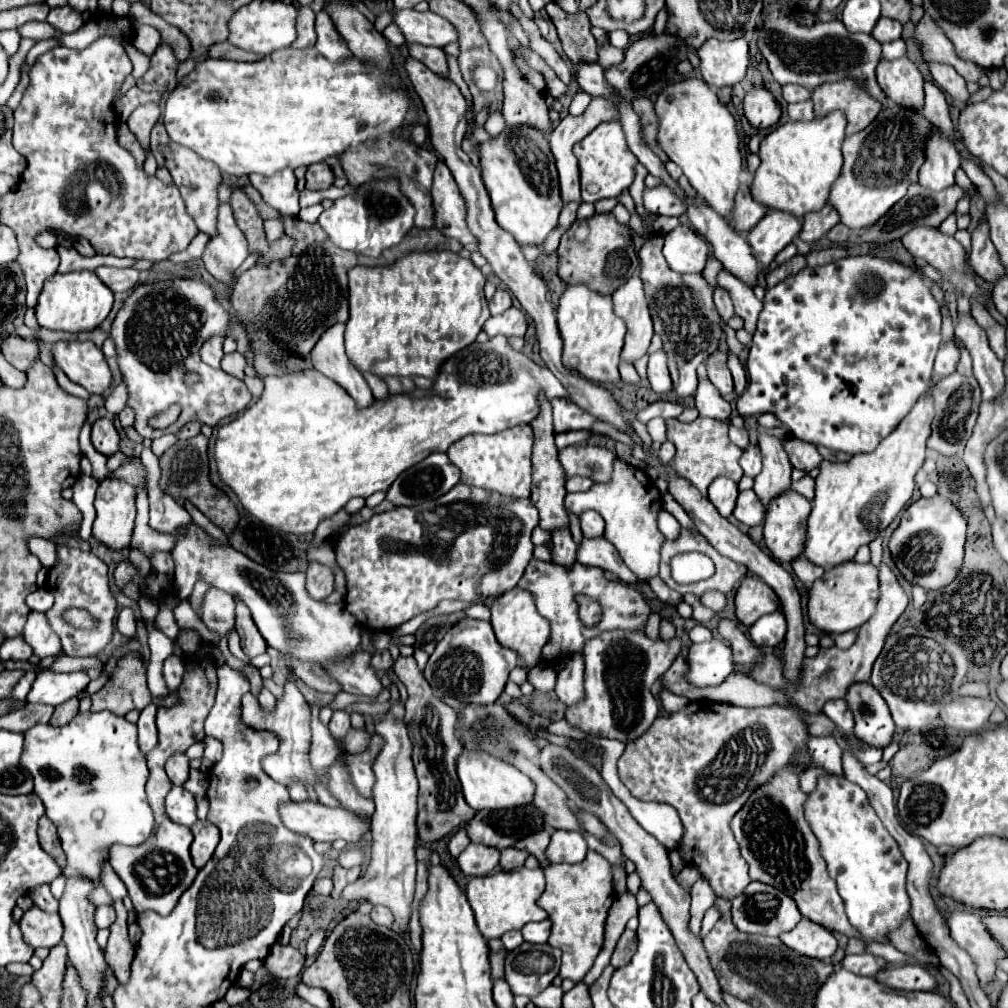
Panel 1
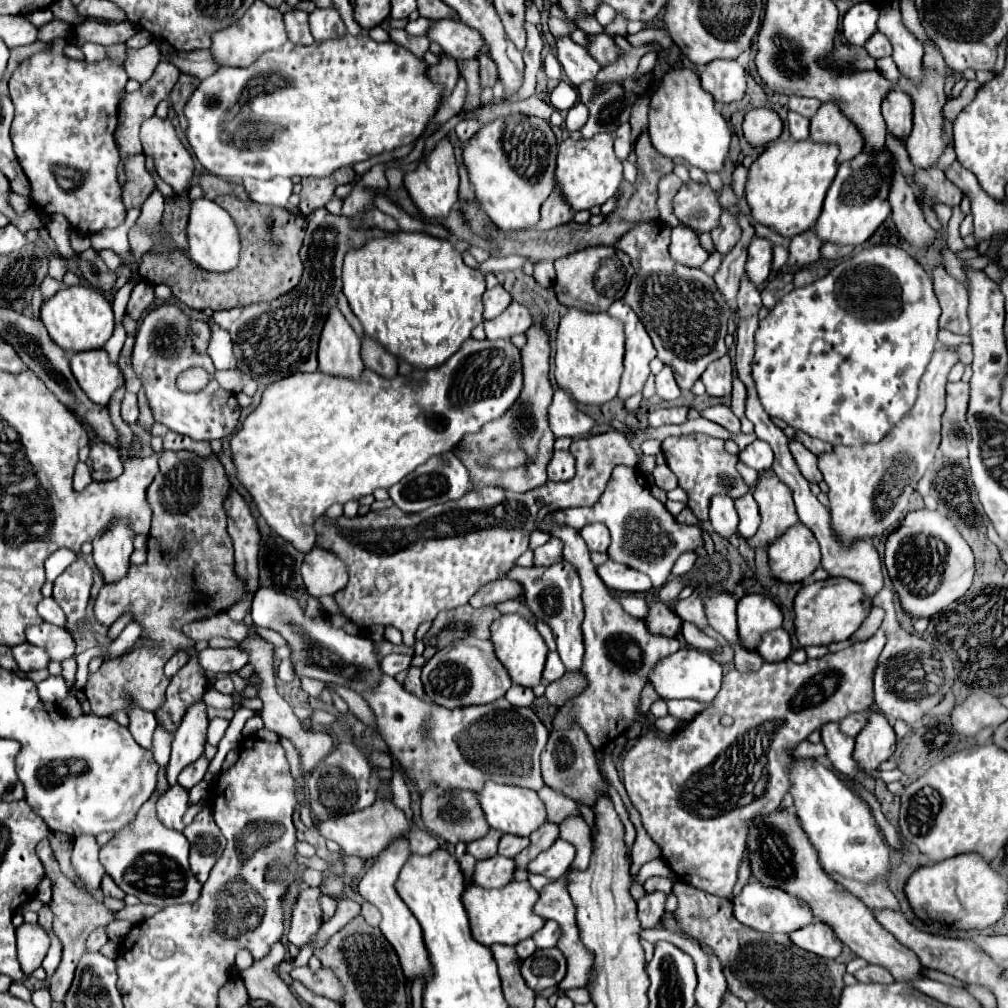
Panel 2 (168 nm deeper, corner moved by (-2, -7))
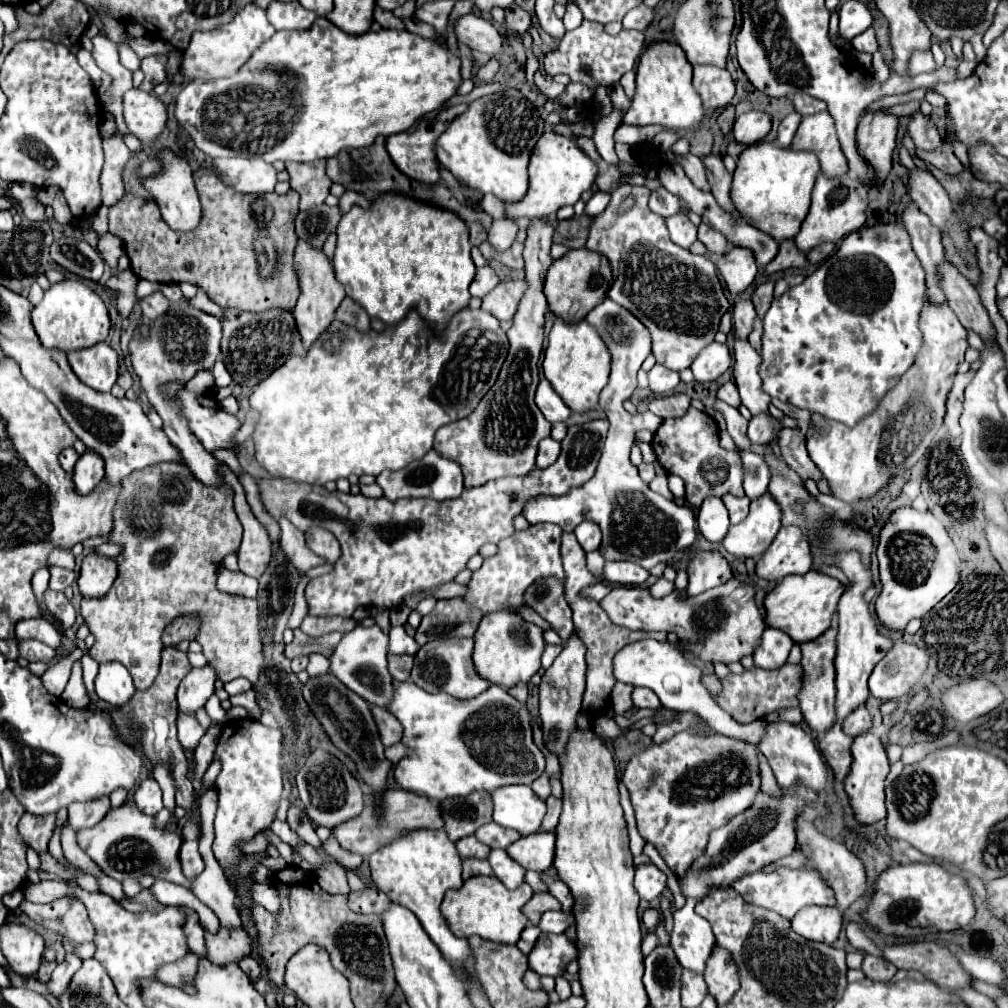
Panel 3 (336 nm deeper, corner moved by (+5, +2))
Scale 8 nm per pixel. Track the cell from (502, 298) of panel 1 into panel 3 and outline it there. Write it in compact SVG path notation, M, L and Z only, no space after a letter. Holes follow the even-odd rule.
M490 266L478 268L476 276L474 276L472 284L470 284L470 294L478 296L478 298L484 298L492 290L492 286L496 286L498 282L500 282L500 278L496 276L496 272Z

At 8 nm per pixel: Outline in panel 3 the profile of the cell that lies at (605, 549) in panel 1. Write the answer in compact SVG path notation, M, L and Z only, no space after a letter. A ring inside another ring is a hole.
M606 562L604 578L612 584L626 584L626 586L640 586L648 578L648 570L634 562Z

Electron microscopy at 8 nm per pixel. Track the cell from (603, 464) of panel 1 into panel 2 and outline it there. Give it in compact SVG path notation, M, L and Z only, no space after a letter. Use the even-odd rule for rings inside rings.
M555 451L547 465L549 481L571 481L575 477L575 457L571 451Z

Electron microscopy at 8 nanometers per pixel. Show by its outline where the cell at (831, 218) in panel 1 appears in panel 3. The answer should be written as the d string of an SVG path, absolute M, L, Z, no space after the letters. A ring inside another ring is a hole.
M784 240L780 242L780 250L776 258L764 270L766 274L774 274L774 272L788 270L788 268L806 268L806 266L808 266L806 254L794 246L794 240Z

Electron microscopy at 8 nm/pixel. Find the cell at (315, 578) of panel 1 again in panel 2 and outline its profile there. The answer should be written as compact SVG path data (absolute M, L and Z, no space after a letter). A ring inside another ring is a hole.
M313 547L303 561L301 575L309 595L335 595L347 585L347 567L331 551Z

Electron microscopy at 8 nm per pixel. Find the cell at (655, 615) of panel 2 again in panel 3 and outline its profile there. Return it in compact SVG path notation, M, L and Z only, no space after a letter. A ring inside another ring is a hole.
M730 578L724 586L716 586L716 590L706 590L704 594L686 598L682 598L680 590L674 590L664 598L654 598L646 588L618 586L600 600L600 606L618 626L644 632L664 630L678 634L678 640L686 652L710 664L730 664L740 662L744 656L752 656L760 644L760 634L766 628L754 602L754 588L736 578Z

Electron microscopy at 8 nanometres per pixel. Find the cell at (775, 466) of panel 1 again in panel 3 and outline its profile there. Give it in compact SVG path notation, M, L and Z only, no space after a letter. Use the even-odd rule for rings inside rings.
M766 492L750 502L750 512L744 522L730 526L724 538L724 550L736 558L760 556L780 530L780 508Z

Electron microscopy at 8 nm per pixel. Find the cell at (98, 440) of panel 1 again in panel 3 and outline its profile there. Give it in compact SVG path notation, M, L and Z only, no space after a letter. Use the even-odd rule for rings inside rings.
M88 450L86 454L82 454L74 466L74 474L72 474L72 482L74 482L74 490L80 496L90 494L100 480L104 478L104 460L94 454L92 450Z

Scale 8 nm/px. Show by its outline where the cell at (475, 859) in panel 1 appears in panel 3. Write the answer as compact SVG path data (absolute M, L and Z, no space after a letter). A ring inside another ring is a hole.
M492 850L490 856L488 856L488 862L490 862L492 868L494 868L494 876L496 876L506 888L514 890L514 888L520 888L520 886L524 884L524 874L526 874L526 870L524 870L518 862L514 862L514 860L506 854L506 850Z

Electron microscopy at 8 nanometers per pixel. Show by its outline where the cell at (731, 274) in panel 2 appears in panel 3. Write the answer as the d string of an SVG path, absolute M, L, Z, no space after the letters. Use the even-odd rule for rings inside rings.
M706 154L702 156L702 162L706 166L706 178L712 186L712 194L716 198L716 202L726 210L730 212L734 218L740 218L738 212L734 210L732 206L732 200L730 200L730 182L732 182L732 174L726 172L724 168L724 162L722 162L722 156L716 156L716 154Z

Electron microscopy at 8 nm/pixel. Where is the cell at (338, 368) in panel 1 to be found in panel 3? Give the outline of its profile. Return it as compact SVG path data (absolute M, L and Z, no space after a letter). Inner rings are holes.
M298 242L296 252L294 252L294 266L296 266L296 278L300 282L300 298L292 310L292 316L296 318L296 328L300 332L304 348L308 350L314 344L314 340L334 320L336 308L344 300L346 292L344 292L344 286L336 280L332 262L324 254L324 250L312 250L312 246L308 246L308 242Z

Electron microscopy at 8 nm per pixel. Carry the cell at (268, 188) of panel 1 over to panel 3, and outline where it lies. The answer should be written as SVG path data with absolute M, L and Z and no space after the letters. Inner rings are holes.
M212 158L210 168L226 186L244 194L274 192L276 170L262 158Z

